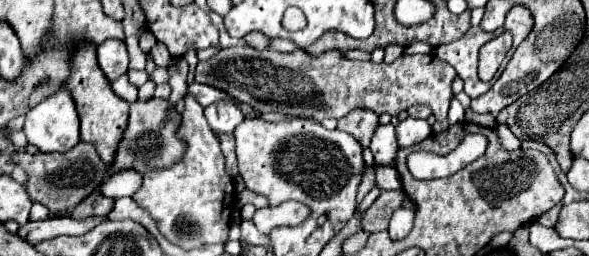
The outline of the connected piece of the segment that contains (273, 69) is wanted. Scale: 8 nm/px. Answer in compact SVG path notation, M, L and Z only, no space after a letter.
M245 45L245 47L229 47L229 49L221 49L221 51L219 51L217 55L213 55L211 59L199 61L199 65L197 65L197 69L195 69L195 81L197 81L197 83L205 83L205 85L211 85L211 87L223 89L223 91L227 91L229 95L233 95L233 99L241 99L241 103L249 103L249 105L257 107L257 111L261 111L261 113L275 111L275 113L287 113L287 115L299 115L299 117L311 117L311 119L315 119L315 121L323 121L323 119L327 119L327 117L339 119L341 115L347 115L353 107L365 107L365 109L375 111L377 115L381 115L381 113L397 115L399 111L407 109L407 107L413 105L413 103L431 107L435 119L437 119L437 121L445 121L445 119L447 119L447 111L449 111L449 103L451 103L451 99L453 99L451 83L455 81L455 77L457 77L457 73L453 71L453 67L451 67L449 63L437 59L435 55L401 55L401 57L399 57L397 61L393 61L391 65L387 65L387 63L375 65L373 61L353 61L353 59L347 59L345 55L341 55L341 51L325 51L323 55L317 55L317 57L315 57L315 55L307 53L305 49L295 49L295 51L291 51L291 53L277 53L277 51L257 51L257 49L249 47L249 45Z

